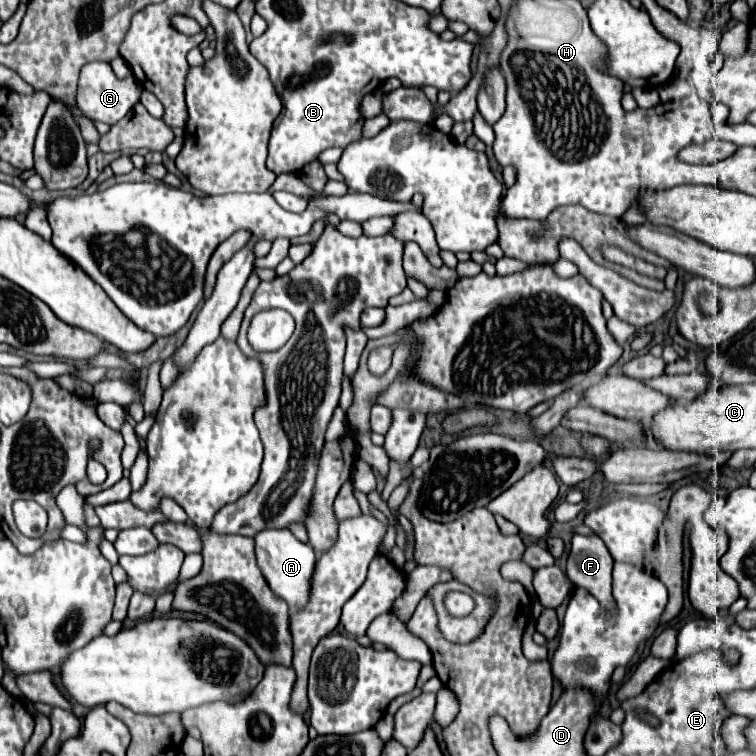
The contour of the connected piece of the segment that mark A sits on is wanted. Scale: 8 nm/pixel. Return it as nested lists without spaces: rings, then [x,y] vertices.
[[[262,530],[254,538],[256,542],[256,558],[260,564],[260,570],[270,584],[272,592],[286,600],[286,604],[298,612],[304,608],[310,600],[310,590],[312,590],[312,576],[316,568],[316,556],[310,544],[300,542],[298,538],[292,536],[290,530]]]

